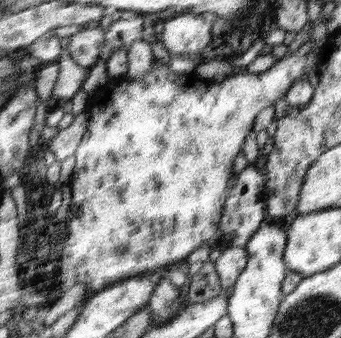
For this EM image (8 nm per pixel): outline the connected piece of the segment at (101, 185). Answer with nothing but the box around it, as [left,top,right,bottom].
[50,40,321,300]

